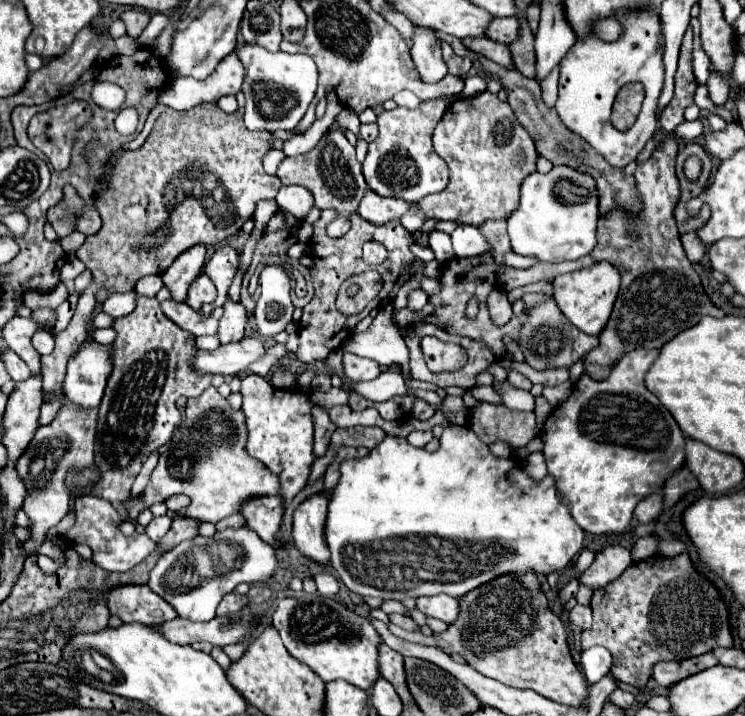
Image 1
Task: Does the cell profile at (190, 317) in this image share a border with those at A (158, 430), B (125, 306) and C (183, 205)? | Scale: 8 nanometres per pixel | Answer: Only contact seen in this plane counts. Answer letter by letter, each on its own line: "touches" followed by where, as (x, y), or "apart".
A: touches (174, 325)
B: apart
C: apart

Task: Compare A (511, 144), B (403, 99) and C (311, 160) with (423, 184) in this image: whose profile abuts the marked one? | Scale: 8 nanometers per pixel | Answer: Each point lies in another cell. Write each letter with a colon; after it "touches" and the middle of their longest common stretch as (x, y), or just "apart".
A: touches (439, 157)
B: touches (408, 107)
C: touches (363, 177)

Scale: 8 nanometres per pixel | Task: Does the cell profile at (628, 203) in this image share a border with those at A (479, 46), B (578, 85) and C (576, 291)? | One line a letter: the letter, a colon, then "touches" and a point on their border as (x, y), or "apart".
A: touches (494, 62)
B: touches (585, 141)
C: apart

